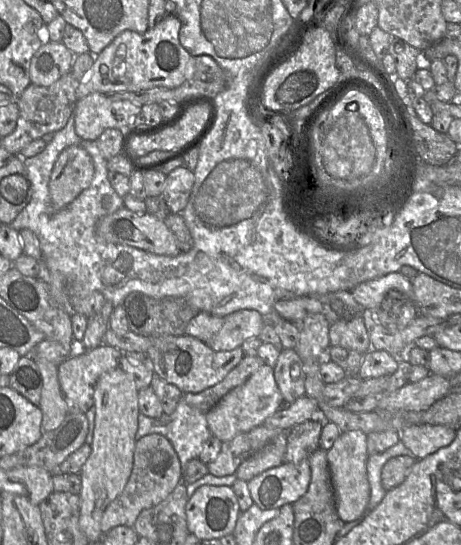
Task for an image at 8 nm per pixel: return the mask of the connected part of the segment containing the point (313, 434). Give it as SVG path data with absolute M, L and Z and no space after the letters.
M319 418L297 424L287 430L285 463L298 463L308 460L319 449L323 422Z

